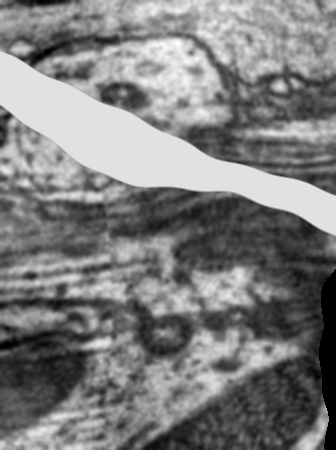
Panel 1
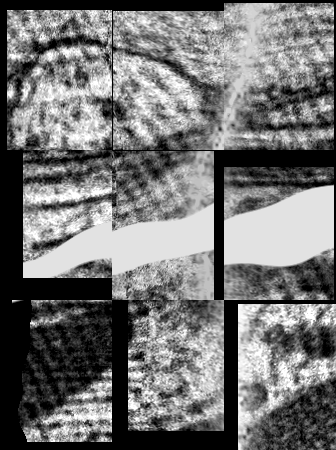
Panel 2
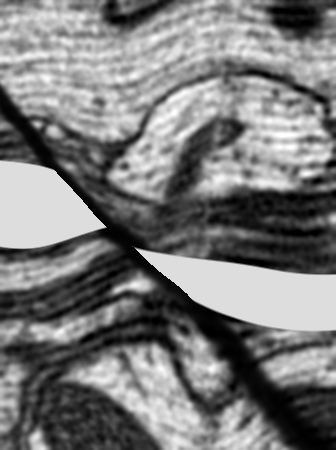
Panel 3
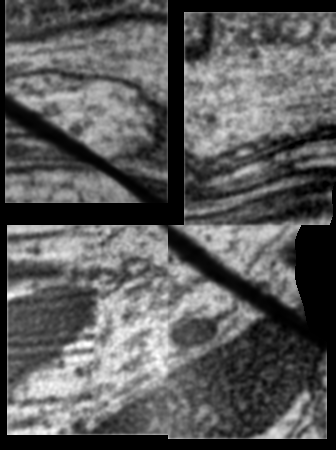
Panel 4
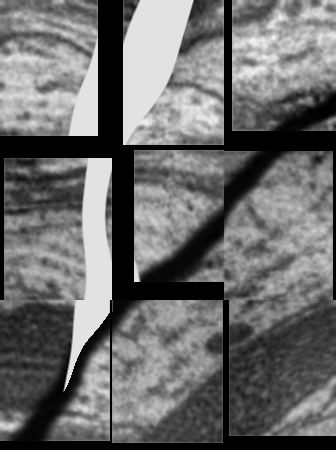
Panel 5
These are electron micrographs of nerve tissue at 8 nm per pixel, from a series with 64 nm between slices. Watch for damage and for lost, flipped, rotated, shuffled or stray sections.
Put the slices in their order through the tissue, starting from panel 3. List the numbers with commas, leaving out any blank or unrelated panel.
3, 1, 2, 4, 5

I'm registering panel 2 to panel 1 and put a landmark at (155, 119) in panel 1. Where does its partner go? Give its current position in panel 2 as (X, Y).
(151, 136)

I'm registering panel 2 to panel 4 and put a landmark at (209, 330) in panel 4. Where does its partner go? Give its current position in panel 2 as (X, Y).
(258, 397)

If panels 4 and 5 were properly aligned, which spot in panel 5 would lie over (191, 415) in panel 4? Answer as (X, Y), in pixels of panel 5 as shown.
(239, 404)

